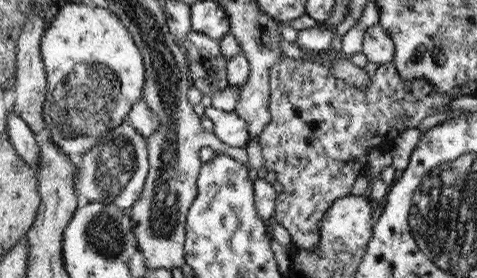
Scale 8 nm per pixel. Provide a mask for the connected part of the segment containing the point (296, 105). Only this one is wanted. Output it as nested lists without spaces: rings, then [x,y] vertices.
[[[285,55],[281,63],[274,65],[269,86],[272,90],[269,105],[272,120],[258,140],[264,158],[263,167],[268,172],[274,172],[276,181],[282,184],[282,192],[276,196],[273,217],[292,235],[294,250],[310,252],[314,252],[321,242],[320,223],[325,213],[337,200],[351,194],[356,177],[368,167],[368,153],[389,139],[388,133],[392,129],[416,128],[427,115],[444,112],[454,99],[434,91],[428,83],[404,80],[392,62],[379,65],[373,81],[368,86],[358,87],[335,78],[329,65],[312,60],[300,61]]]

